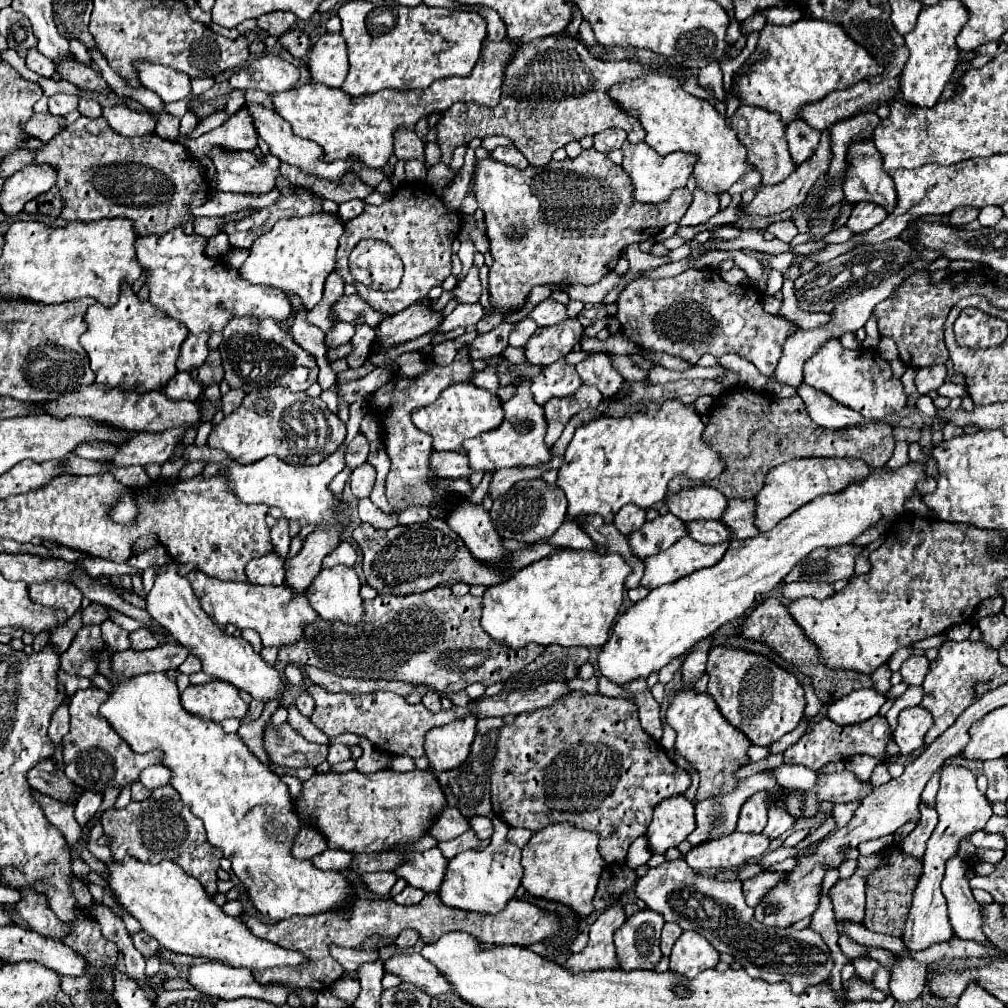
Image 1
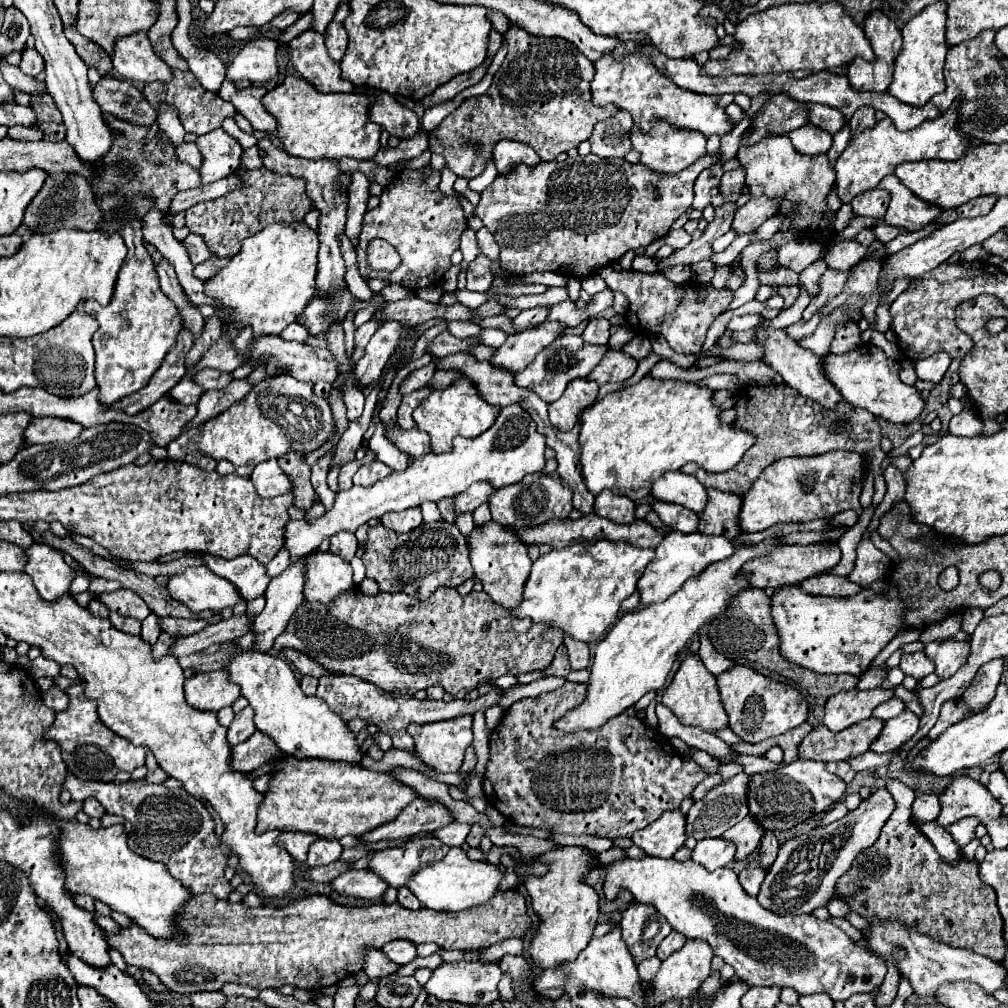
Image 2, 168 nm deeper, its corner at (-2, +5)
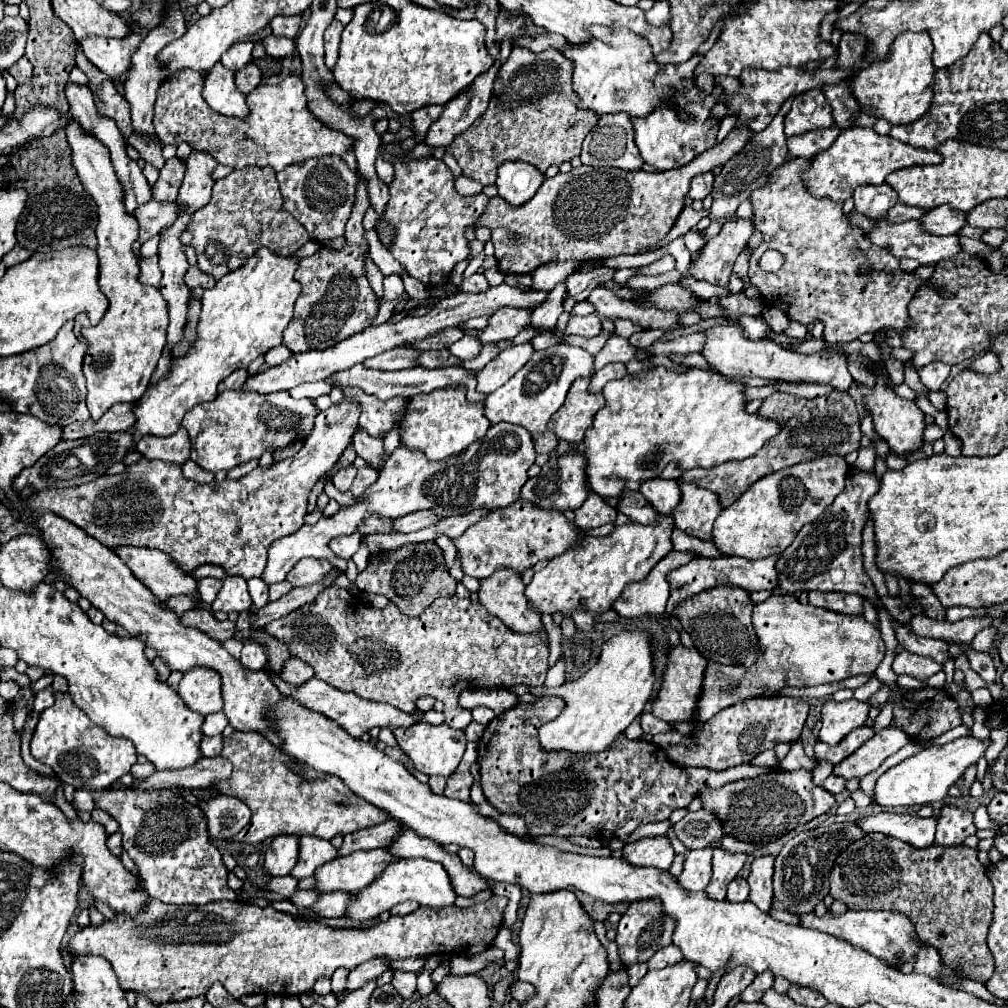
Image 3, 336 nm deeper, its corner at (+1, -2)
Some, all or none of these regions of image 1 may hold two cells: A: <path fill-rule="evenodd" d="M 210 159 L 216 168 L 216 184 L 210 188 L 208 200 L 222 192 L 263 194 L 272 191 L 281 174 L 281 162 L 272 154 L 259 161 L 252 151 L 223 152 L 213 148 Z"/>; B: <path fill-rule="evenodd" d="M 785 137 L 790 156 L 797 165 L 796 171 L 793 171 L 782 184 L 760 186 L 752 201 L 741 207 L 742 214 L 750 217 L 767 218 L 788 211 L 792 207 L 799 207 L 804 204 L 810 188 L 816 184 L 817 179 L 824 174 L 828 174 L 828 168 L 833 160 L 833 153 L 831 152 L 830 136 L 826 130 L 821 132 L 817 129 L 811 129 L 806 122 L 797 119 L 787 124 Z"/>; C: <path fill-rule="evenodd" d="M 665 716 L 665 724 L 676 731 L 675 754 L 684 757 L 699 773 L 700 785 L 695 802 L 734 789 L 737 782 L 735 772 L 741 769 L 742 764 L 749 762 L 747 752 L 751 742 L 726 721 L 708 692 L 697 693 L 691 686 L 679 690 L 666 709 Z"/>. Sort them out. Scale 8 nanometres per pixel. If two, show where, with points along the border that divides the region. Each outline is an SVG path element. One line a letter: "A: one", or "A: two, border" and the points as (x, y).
A: one
B: two, border (822, 132), (813, 154), (797, 166)
C: one

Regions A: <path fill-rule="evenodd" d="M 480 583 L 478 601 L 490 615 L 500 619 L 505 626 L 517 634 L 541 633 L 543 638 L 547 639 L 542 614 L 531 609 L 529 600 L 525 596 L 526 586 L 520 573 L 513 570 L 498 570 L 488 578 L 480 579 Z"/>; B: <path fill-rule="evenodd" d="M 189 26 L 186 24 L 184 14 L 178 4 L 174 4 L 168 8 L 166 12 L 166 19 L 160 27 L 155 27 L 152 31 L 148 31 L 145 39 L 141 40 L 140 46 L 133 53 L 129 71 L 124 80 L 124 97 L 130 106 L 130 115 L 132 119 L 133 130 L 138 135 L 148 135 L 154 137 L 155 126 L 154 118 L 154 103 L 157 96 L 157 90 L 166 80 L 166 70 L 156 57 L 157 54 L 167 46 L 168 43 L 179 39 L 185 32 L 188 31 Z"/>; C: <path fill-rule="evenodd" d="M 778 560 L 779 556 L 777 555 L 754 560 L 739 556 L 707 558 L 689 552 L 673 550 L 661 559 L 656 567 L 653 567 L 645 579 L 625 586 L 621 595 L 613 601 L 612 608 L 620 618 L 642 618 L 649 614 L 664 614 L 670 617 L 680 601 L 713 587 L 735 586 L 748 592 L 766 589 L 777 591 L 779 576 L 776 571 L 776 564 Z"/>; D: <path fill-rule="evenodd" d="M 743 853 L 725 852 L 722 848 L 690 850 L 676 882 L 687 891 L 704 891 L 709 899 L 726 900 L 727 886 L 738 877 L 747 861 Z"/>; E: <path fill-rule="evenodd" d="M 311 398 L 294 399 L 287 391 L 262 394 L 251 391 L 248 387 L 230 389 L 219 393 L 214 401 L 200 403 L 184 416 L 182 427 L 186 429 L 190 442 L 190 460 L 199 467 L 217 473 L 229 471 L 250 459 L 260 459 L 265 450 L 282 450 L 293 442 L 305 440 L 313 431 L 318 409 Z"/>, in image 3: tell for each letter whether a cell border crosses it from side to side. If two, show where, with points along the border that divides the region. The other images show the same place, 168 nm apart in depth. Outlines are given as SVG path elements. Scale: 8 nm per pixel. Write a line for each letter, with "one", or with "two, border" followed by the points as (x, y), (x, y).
A: one
B: one
C: two, border (696, 557), (672, 569), (667, 574), (669, 594), (665, 605), (665, 614)
D: two, border (713, 849), (711, 874), (705, 889)
E: one

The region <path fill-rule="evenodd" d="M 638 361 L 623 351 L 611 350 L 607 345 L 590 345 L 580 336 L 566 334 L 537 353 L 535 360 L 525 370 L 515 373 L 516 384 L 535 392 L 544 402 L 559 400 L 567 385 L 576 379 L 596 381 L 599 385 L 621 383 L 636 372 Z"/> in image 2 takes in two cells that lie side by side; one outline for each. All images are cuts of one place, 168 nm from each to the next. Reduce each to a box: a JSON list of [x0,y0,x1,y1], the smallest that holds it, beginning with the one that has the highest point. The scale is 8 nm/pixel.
[[515,334,608,403],[587,349,638,385]]

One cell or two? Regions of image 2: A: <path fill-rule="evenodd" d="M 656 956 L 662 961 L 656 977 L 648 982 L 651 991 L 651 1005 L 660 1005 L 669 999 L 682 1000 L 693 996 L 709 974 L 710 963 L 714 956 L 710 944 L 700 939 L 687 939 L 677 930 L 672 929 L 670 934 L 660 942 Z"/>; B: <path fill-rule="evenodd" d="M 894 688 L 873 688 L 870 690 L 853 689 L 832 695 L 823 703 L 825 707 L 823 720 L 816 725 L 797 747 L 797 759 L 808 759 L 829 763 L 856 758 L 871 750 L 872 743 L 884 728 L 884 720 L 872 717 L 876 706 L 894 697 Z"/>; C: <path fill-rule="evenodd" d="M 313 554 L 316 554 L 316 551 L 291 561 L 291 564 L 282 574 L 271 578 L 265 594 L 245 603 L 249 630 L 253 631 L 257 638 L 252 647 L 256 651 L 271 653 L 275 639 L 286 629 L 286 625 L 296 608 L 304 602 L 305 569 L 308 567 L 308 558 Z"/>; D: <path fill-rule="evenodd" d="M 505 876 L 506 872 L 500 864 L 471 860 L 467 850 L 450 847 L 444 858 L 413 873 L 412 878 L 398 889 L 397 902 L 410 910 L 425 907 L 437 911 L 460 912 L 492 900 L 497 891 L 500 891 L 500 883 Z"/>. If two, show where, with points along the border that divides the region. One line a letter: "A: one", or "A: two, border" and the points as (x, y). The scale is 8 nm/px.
A: two, border (686, 938), (682, 947), (662, 961)
B: two, border (871, 717), (862, 719), (851, 726), (834, 732), (820, 723)
C: two, border (263, 594), (265, 604), (255, 616), (251, 629)
D: two, border (405, 885), (415, 896), (422, 906)

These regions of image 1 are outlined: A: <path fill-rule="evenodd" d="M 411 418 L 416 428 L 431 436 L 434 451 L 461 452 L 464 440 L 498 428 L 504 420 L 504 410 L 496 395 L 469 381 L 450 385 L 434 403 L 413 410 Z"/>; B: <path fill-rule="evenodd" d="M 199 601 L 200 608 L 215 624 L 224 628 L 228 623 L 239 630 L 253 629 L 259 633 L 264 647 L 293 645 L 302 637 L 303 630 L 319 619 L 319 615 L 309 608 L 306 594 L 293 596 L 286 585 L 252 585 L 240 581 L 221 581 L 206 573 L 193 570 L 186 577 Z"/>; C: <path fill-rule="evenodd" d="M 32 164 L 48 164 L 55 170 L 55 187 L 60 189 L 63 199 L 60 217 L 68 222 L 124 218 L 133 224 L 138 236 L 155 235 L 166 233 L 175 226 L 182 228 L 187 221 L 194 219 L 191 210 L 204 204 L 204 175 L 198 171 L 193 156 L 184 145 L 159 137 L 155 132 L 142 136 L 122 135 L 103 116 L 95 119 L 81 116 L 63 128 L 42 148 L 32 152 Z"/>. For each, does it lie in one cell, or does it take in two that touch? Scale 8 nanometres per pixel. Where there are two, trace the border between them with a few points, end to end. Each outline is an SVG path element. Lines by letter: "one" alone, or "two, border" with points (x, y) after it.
A: one
B: one
C: one

